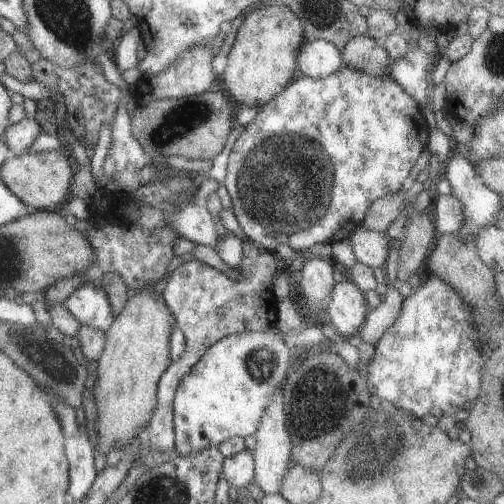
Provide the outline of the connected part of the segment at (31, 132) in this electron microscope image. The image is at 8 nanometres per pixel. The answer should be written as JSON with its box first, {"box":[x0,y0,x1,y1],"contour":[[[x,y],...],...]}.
{"box":[2,114,43,156],"contour":[[[32,114],[20,120],[18,124],[10,124],[4,132],[2,140],[6,142],[11,156],[27,153],[34,141],[43,134],[40,124]]]}

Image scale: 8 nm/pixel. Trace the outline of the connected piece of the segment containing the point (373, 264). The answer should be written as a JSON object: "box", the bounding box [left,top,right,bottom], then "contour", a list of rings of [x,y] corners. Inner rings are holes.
{"box":[349,230,389,270],"contour":[[[367,230],[349,236],[353,256],[358,263],[374,270],[384,269],[389,256],[389,238],[385,233]]]}

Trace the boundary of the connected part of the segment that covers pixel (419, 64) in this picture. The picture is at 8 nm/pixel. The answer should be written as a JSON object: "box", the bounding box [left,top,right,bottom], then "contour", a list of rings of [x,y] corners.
{"box":[389,48,438,109],"contour":[[[409,48],[401,58],[391,64],[389,76],[421,109],[427,104],[428,73],[436,64],[438,55],[426,54],[420,48]]]}

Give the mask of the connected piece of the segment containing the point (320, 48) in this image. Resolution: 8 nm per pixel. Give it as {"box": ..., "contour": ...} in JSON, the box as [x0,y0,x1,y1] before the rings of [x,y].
{"box":[297,39,341,79],"contour":[[[321,39],[304,40],[297,57],[298,73],[314,79],[331,76],[341,64],[341,50]]]}

